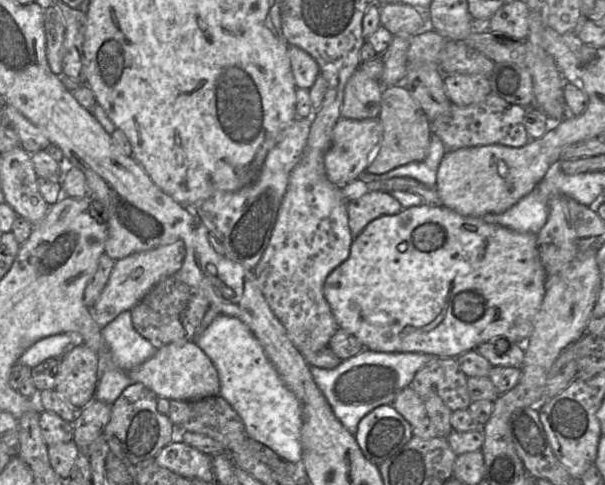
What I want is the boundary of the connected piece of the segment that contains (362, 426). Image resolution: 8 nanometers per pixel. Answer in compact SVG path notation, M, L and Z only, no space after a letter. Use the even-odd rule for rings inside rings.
M390 404L376 407L359 422L355 439L367 460L379 466L413 436L412 426Z

